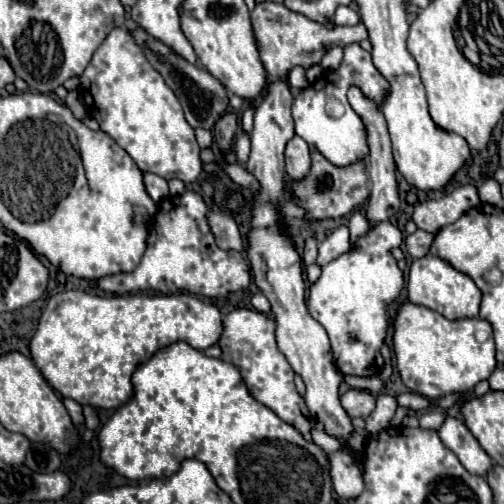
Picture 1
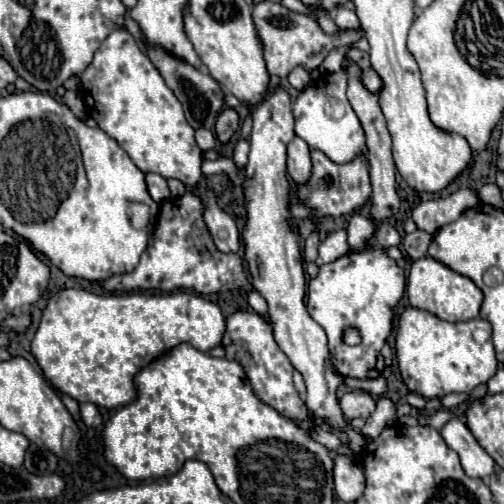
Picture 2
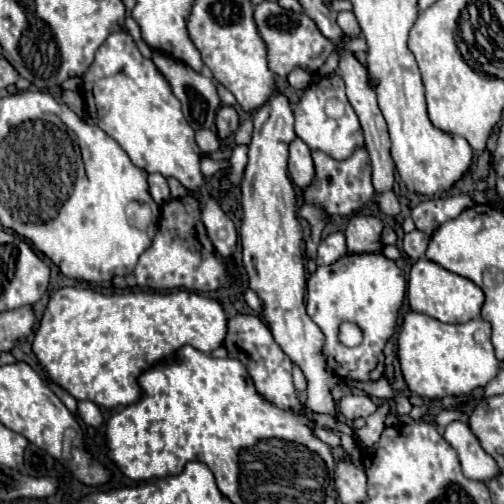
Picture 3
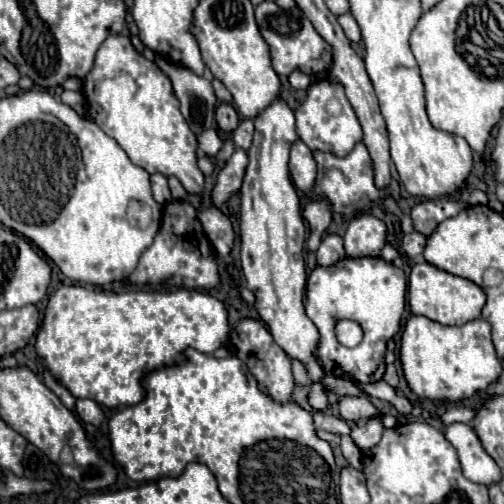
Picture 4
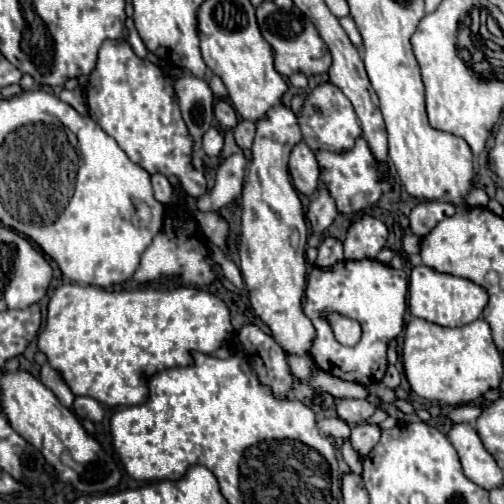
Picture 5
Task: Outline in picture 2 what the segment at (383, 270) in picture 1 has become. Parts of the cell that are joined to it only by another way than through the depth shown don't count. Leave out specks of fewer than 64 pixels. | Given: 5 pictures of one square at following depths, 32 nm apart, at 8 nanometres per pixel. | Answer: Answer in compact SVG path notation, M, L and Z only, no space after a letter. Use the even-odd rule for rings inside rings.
M382 224L376 236L370 240L370 250L348 252L342 258L320 266L316 278L308 284L308 314L324 328L328 336L328 352L332 368L344 378L378 378L384 372L384 358L380 354L388 336L392 334L394 308L404 296L406 278L392 258L386 256L390 242L400 242L400 234L390 224ZM344 326L354 326L362 334L358 346L346 346L342 342Z

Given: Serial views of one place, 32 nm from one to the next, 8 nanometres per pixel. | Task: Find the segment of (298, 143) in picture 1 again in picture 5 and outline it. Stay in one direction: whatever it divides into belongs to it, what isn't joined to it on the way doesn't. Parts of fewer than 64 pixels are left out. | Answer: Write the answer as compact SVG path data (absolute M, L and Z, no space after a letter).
M300 142L292 148L288 168L294 188L304 196L312 196L320 182L320 166L316 154L308 148L308 144Z

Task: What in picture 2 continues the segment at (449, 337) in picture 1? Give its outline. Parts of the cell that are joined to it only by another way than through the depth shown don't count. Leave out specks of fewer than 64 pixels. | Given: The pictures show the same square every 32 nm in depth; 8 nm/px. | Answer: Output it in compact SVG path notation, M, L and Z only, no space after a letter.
M408 306L398 322L396 358L402 380L410 392L424 398L444 398L446 394L470 394L478 384L486 384L498 368L492 346L492 328L486 320L444 322L424 310Z

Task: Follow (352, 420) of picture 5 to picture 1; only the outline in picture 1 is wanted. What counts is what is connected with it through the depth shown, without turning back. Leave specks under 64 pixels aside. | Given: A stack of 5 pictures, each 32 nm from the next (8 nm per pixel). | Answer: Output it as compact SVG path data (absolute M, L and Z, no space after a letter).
M348 390L340 400L342 400L342 408L350 418L356 418L356 416L368 418L376 404L374 396L366 390Z

